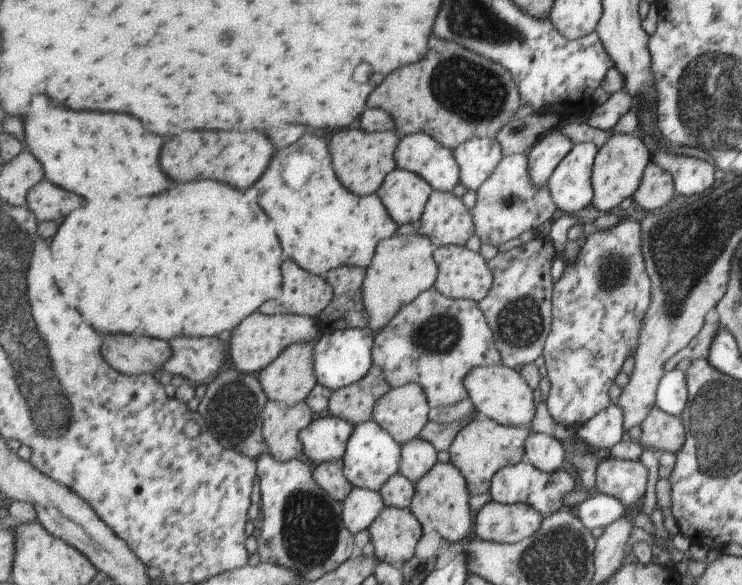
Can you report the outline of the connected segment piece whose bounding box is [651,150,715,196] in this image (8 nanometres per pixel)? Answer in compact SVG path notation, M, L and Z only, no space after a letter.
M660 150L651 153L651 162L672 173L677 194L701 194L713 184L715 165L706 161Z

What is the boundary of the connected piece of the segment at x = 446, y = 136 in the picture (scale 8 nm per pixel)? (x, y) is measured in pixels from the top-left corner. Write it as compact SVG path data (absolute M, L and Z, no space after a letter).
M436 36L429 40L428 46L429 56L425 56L425 60L391 72L387 80L383 80L381 86L371 92L373 96L369 96L367 108L384 110L392 118L393 132L399 137L425 133L450 149L457 148L473 138L493 139L497 131L515 116L519 108L520 95L511 73L495 61Z

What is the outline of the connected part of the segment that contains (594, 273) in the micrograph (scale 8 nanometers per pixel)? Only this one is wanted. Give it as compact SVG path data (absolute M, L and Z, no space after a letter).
M618 221L615 226L609 229L595 231L588 234L586 237L581 237L581 239L583 245L580 246L580 251L577 253L576 259L569 264L565 263L562 275L555 284L551 306L553 322L548 338L545 339L544 351L541 352L546 376L550 384L545 402L546 409L555 422L575 429L592 416L595 416L600 410L607 408L607 404L609 404L609 398L607 398L609 386L613 384L613 380L615 380L615 376L617 376L621 364L623 364L623 360L625 360L627 356L635 354L636 347L638 346L638 335L642 328L642 321L644 317L647 316L647 310L650 306L651 292L651 281L648 279L647 269L644 267L643 250L640 246L640 223L636 221Z

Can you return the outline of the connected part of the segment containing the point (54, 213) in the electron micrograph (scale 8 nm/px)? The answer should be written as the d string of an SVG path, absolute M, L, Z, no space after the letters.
M43 179L29 191L27 206L32 208L40 221L61 220L69 216L69 212L85 206L85 198L69 192L65 188L55 186L49 179Z

